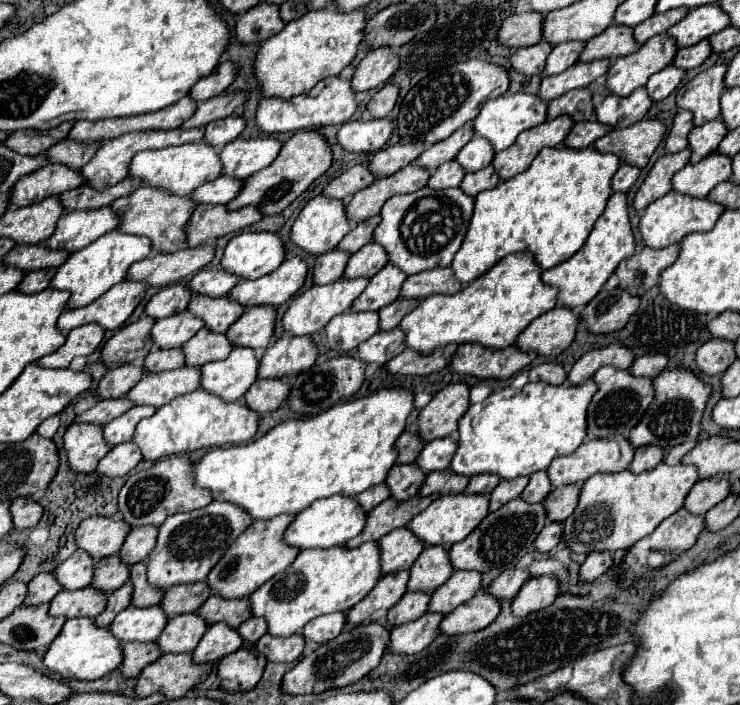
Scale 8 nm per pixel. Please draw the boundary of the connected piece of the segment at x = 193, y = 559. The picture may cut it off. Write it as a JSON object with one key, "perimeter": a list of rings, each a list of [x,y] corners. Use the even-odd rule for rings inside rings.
{"perimeter":[[[213,500],[209,506],[169,516],[159,528],[157,546],[147,558],[147,578],[163,590],[175,584],[193,584],[205,580],[235,538],[251,524],[251,516],[237,504]]]}

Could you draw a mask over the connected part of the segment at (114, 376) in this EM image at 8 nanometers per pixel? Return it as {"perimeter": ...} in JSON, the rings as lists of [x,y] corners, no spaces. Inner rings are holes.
{"perimeter":[[[123,364],[119,368],[111,368],[97,386],[101,398],[121,398],[125,396],[145,374],[143,366]]]}

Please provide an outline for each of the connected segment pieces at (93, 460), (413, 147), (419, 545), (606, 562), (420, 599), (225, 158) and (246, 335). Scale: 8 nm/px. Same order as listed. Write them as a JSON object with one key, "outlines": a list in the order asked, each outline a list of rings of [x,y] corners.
{"outlines":[[[[73,422],[63,440],[69,464],[75,472],[93,472],[99,460],[111,450],[111,446],[105,442],[103,426],[99,424]]],[[[413,140],[409,144],[393,144],[393,146],[387,146],[387,148],[379,150],[371,158],[369,168],[375,172],[377,178],[389,176],[389,174],[399,172],[407,164],[411,164],[423,150],[425,148],[423,148],[423,142],[421,140]]],[[[395,528],[379,540],[383,574],[409,570],[423,550],[423,542],[409,528]]],[[[605,550],[603,552],[591,552],[581,566],[581,578],[593,582],[603,572],[607,572],[611,566],[613,566],[613,554],[611,552],[605,552]]],[[[407,592],[387,614],[387,620],[391,626],[407,624],[411,620],[417,620],[427,612],[431,594],[427,592]]],[[[259,136],[259,138],[237,138],[223,146],[221,162],[223,174],[235,178],[247,178],[261,168],[267,168],[281,152],[281,142],[273,136]]],[[[253,306],[243,312],[243,316],[227,330],[229,340],[235,346],[249,346],[253,350],[267,348],[275,332],[275,306]]]]}

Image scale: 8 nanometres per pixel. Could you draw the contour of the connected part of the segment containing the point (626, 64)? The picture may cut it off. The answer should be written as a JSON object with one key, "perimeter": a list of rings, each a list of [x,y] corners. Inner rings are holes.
{"perimeter":[[[659,34],[647,40],[635,54],[627,54],[613,62],[607,72],[607,86],[613,94],[631,94],[635,88],[645,86],[651,74],[669,66],[677,50],[679,48],[673,36]]]}

